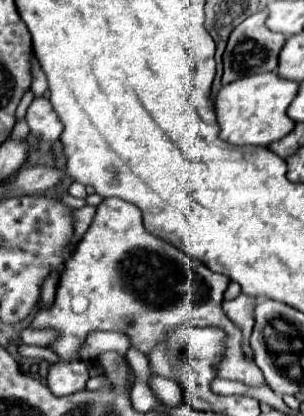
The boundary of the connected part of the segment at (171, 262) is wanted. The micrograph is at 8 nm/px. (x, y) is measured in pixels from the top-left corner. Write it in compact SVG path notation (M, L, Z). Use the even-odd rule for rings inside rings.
M105 198L97 206L93 224L77 244L73 258L67 262L67 270L63 270L59 278L55 304L49 310L39 310L31 322L31 328L53 326L55 330L59 330L61 336L57 342L51 344L51 348L59 356L59 362L69 362L69 360L75 362L75 360L81 360L79 350L85 344L87 336L95 330L121 332L129 336L131 348L137 348L139 352L149 356L155 346L159 346L161 342L167 342L169 332L173 328L179 328L183 324L193 324L197 328L223 326L223 330L227 330L227 354L223 354L223 362L219 362L217 366L217 376L227 380L241 380L251 386L261 386L263 384L261 370L255 366L255 362L245 360L241 352L239 328L235 328L235 324L221 310L223 292L227 284L229 284L227 276L215 274L203 262L183 254L183 250L179 250L177 246L171 246L165 240L159 240L157 236L149 234L143 228L141 210L135 204L119 198Z

